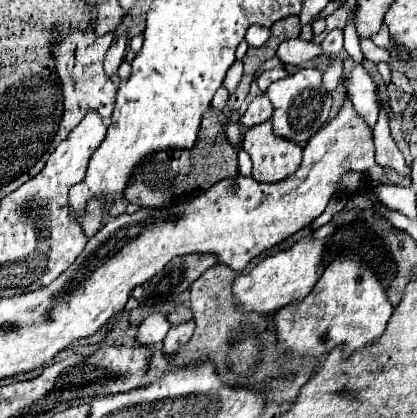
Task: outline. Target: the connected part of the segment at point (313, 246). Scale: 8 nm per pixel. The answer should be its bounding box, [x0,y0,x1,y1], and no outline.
[232,239,324,313]

